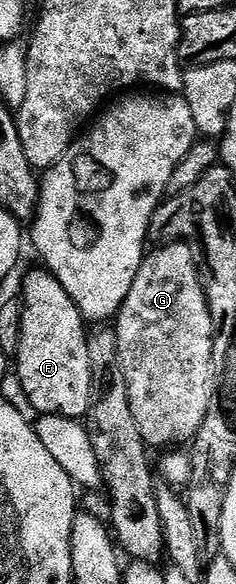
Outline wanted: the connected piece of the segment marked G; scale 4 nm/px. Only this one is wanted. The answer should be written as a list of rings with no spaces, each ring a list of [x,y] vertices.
[[[186,241],[169,242],[155,248],[155,251],[152,249],[144,257],[137,280],[133,280],[133,288],[129,288],[129,296],[125,296],[125,304],[113,322],[125,388],[129,388],[129,408],[133,408],[137,432],[141,432],[144,442],[151,448],[183,448],[194,443],[209,412],[213,393],[211,361],[217,320],[211,315],[205,282],[199,279],[195,254],[187,246],[190,245]]]

